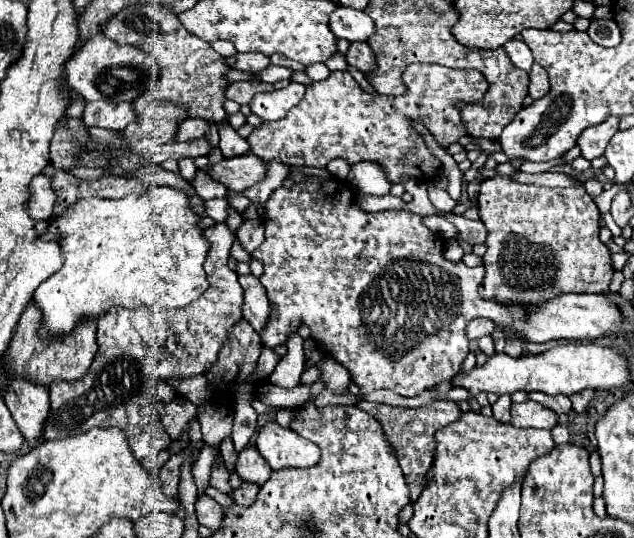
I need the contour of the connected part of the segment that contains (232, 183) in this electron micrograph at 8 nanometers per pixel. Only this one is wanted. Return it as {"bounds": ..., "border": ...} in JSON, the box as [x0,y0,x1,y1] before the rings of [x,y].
{"bounds":[206,154,266,192],"border":[[[244,154],[238,158],[222,160],[216,166],[208,164],[206,172],[210,172],[210,176],[214,180],[228,186],[228,190],[244,192],[246,188],[250,188],[266,178],[266,162],[254,154]]]}

